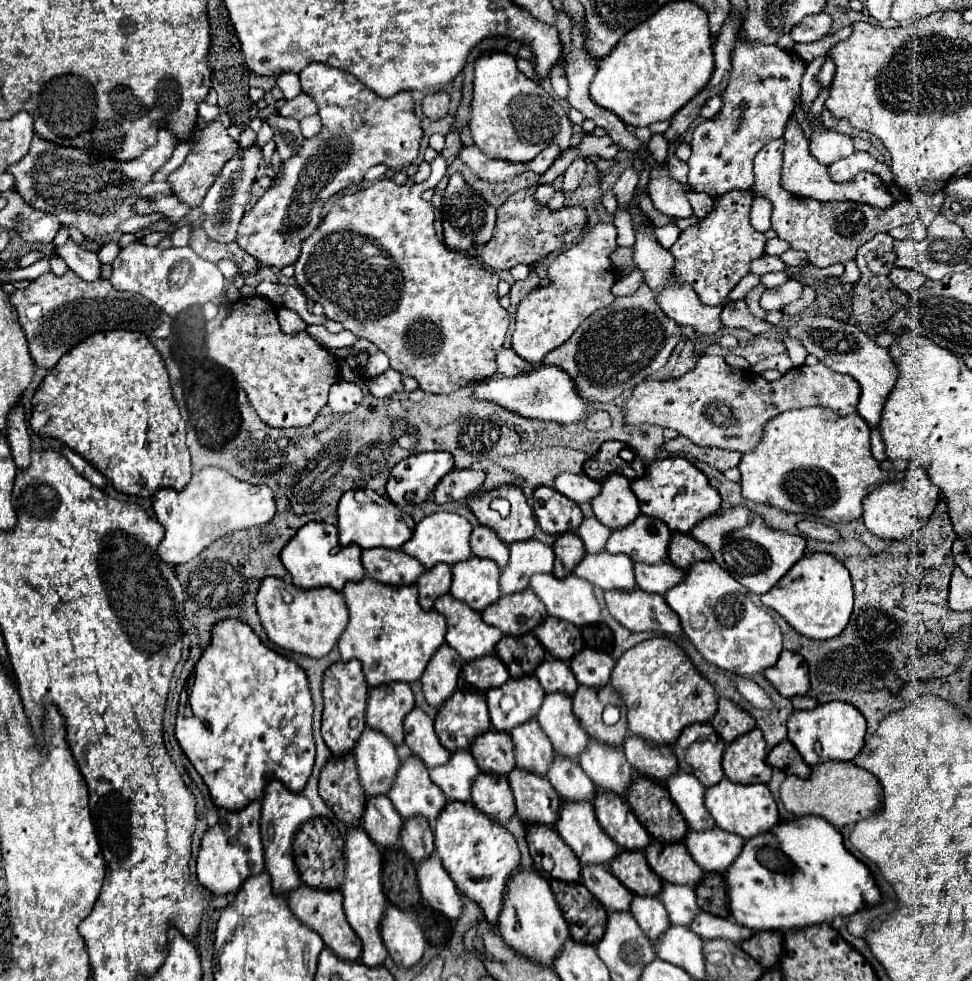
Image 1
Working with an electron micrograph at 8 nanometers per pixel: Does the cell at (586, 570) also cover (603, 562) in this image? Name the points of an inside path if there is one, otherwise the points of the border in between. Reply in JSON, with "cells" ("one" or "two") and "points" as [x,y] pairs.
{"cells":"one","points":[[594,568]]}

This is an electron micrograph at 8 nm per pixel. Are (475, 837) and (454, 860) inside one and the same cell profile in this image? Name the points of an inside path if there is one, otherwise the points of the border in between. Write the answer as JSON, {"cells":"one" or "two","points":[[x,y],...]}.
{"cells":"one","points":[[466,846]]}

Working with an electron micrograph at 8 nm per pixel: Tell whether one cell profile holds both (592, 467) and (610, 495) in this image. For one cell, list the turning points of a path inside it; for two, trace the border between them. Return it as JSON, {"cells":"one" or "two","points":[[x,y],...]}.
{"cells":"two","points":[[601,482],[604,482],[606,480],[606,477],[609,477],[613,474],[623,475],[624,477],[626,477],[626,479],[629,479],[631,482]]}

